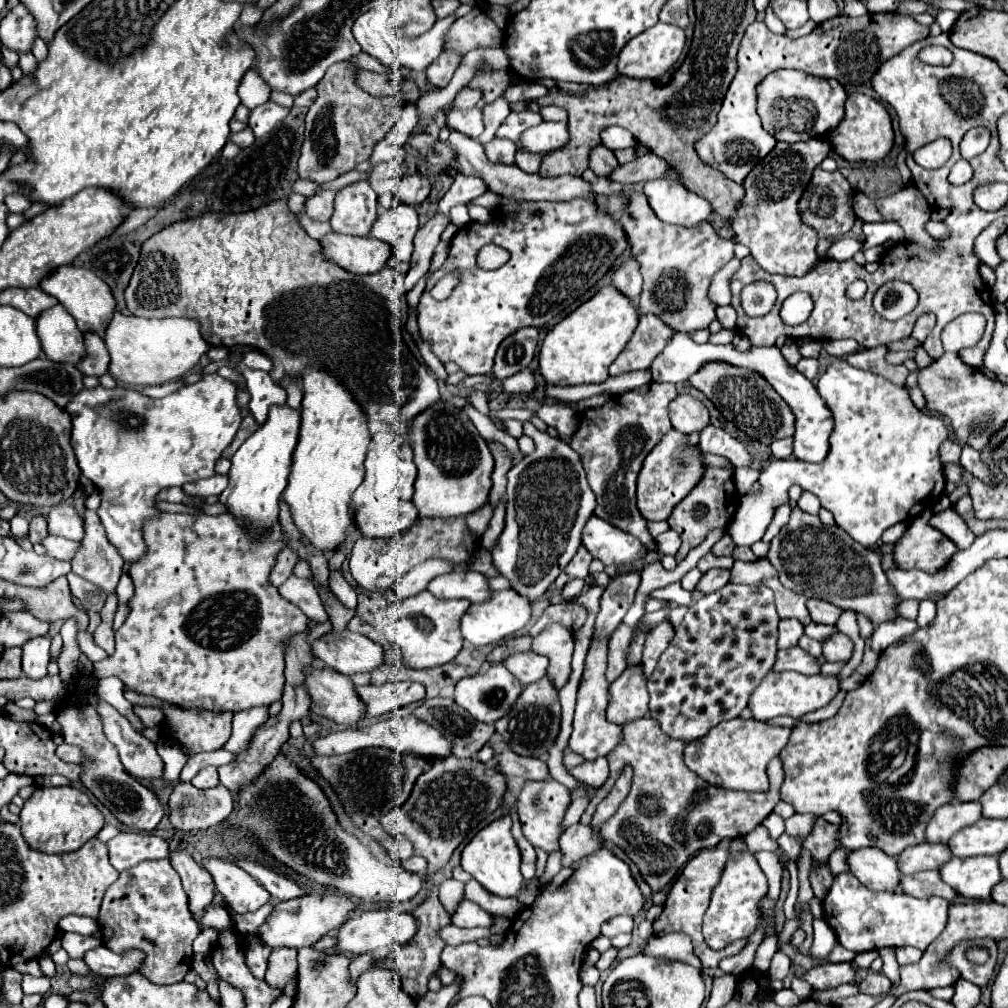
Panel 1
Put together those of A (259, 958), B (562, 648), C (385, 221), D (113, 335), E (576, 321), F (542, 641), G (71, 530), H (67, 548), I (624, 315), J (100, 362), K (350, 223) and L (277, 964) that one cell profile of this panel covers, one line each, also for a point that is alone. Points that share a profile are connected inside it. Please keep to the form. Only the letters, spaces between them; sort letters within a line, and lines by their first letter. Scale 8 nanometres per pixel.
A
B F
C
D
E I
G
H
J
K
L

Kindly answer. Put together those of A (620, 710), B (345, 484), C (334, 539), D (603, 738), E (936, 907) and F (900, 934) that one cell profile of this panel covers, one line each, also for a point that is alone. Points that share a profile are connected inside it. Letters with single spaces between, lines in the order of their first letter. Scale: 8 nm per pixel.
A
B C
D
E F

